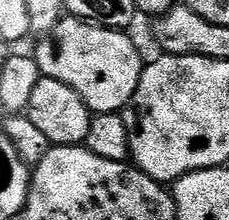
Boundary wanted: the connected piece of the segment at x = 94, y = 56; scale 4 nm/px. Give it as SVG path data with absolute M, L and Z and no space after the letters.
M63 17L53 32L38 43L41 44L35 50L35 58L42 76L71 85L90 111L97 115L115 115L132 104L141 80L143 58L129 33L76 17Z

